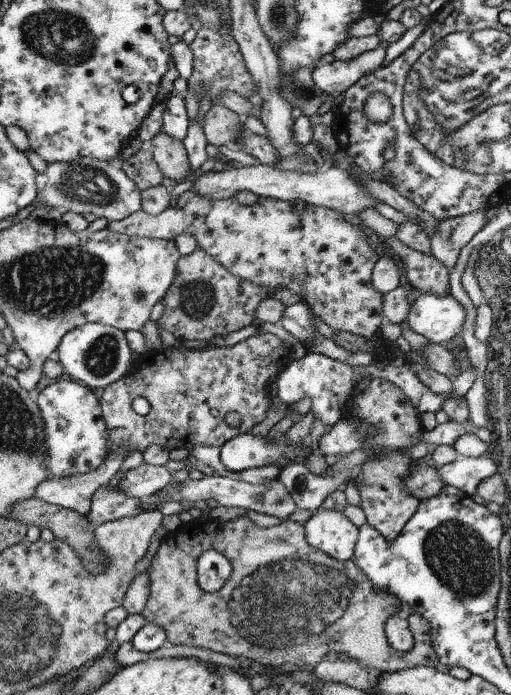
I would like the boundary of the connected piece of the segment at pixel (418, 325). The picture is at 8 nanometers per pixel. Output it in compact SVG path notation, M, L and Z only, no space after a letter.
M420 293L407 317L410 330L422 334L432 343L444 344L460 335L466 310L451 293L446 296Z

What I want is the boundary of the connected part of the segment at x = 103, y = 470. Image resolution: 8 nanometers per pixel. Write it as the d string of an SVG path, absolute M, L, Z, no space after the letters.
M122 446L110 451L103 466L94 472L46 479L36 488L34 498L49 504L58 504L86 516L90 512L94 492L100 486L110 484L127 456L128 448Z

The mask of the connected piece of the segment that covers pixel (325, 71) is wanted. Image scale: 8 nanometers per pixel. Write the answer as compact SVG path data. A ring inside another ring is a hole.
M386 45L366 51L351 60L335 60L313 68L312 78L318 90L337 97L348 90L365 74L370 74L384 65Z

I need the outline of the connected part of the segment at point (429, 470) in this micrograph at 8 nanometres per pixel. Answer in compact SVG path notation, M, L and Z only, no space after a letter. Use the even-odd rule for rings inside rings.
M415 460L412 470L408 472L405 485L408 494L414 496L418 502L440 496L445 488L444 480L440 480L437 467L428 466L424 460Z

